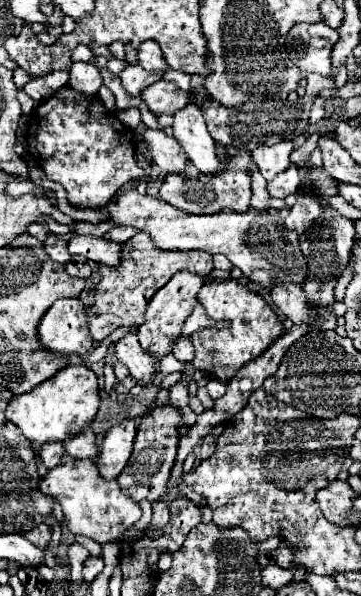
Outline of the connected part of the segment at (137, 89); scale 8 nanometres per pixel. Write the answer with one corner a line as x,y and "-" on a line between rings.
127,65
121,73
121,83
123,83
123,89
131,95
131,97
137,97
145,87
153,85
155,81
161,79
161,73
149,73
145,71
143,67
139,65

